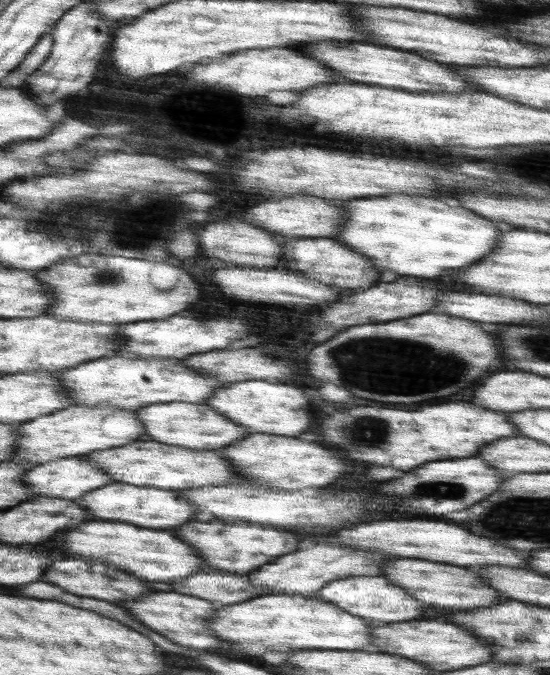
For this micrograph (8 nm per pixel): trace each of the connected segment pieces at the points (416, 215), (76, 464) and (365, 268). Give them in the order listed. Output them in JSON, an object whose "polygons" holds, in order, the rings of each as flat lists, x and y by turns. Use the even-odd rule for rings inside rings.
{"polygons":[[[378,196,350,200,348,214,348,228,344,230,344,236,338,236,338,240,344,240,352,248,360,248,360,252,368,252,368,256,372,256,380,268,394,270,400,276,434,278,434,266,438,270,436,274,440,274,444,268,466,268,470,264,476,264,482,260,482,256,486,258,496,250,498,236,512,230,510,224,482,218,462,206,450,208,444,198,438,200,426,196]],[[67,456,35,466,28,472,28,484,36,488,36,498,58,496,76,500,84,492,112,484,112,476,84,456]],[[300,238,292,244,282,244,282,258,280,262,284,262,286,268,296,270,302,275,318,280,328,286,338,286,338,288,370,288,380,280,380,270,374,266,374,262,370,258,366,258,364,254,354,252,352,248,348,248,342,242,330,240,330,238]]]}

